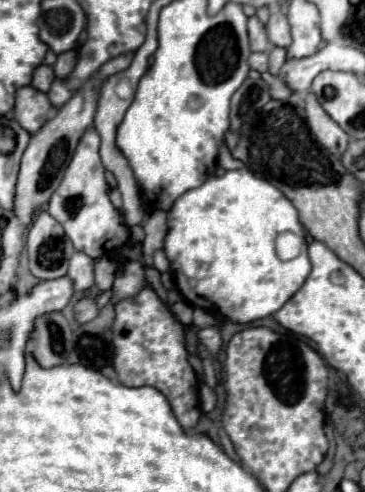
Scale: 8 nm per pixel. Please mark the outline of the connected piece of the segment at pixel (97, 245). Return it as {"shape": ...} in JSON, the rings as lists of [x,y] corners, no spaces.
{"shape":[[[89,127],[83,137],[79,139],[79,145],[75,149],[75,155],[71,163],[67,165],[65,177],[61,185],[55,189],[53,197],[49,199],[47,209],[69,233],[69,239],[73,241],[75,249],[81,249],[89,253],[89,257],[97,259],[101,253],[117,253],[115,247],[107,251],[107,245],[121,247],[129,239],[129,227],[125,225],[119,209],[113,207],[109,199],[109,185],[105,181],[105,167],[99,157],[99,135],[93,127]]]}

